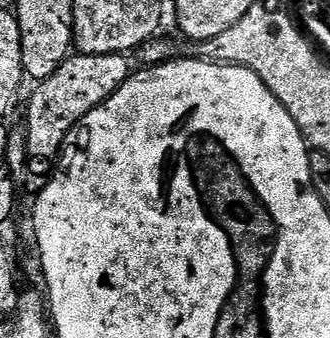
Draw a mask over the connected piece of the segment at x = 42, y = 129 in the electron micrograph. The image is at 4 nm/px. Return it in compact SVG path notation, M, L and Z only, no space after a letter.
M79 53L78 55L68 56L67 60L61 63L61 67L57 67L57 71L53 71L53 75L49 75L49 79L38 82L34 86L35 94L31 97L31 102L27 105L27 124L25 124L25 130L27 133L27 147L28 147L28 158L35 159L35 157L40 157L41 160L47 161L50 159L58 158L62 147L63 142L67 139L67 134L71 132L71 128L74 125L79 124L79 120L82 119L85 115L89 115L89 111L93 111L97 106L104 105L113 94L118 91L122 85L127 82L129 76L129 68L127 69L127 60L128 58L122 53L106 53L105 55L93 55L92 53Z

